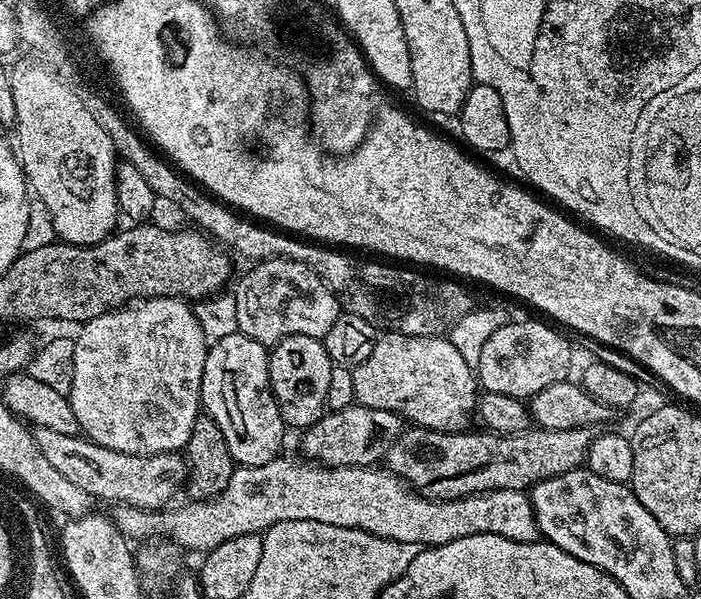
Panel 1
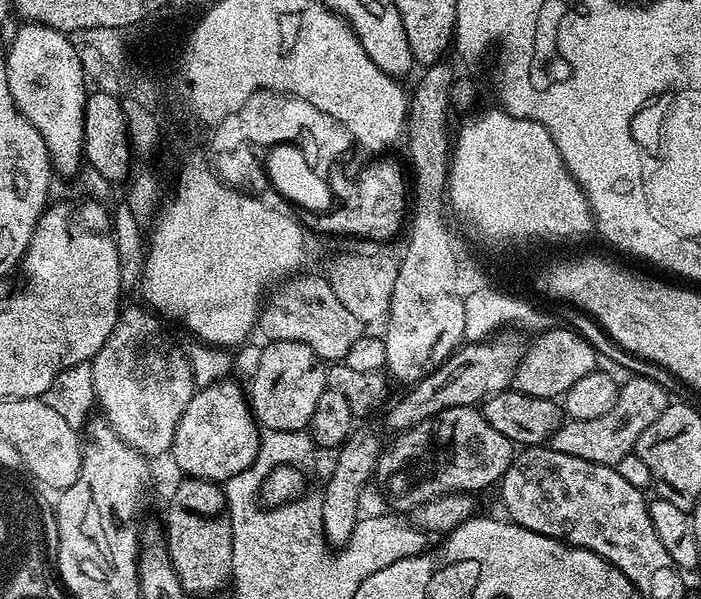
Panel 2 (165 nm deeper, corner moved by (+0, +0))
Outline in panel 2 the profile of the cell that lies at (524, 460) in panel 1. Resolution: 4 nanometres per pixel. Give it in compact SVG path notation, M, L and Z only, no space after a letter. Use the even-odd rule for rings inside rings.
M635 376L620 384L620 397L614 407L590 422L565 419L560 429L552 435L550 447L558 454L570 454L570 458L582 458L586 462L616 465L634 451L642 430L650 426L666 410L670 403L669 393L650 378Z

